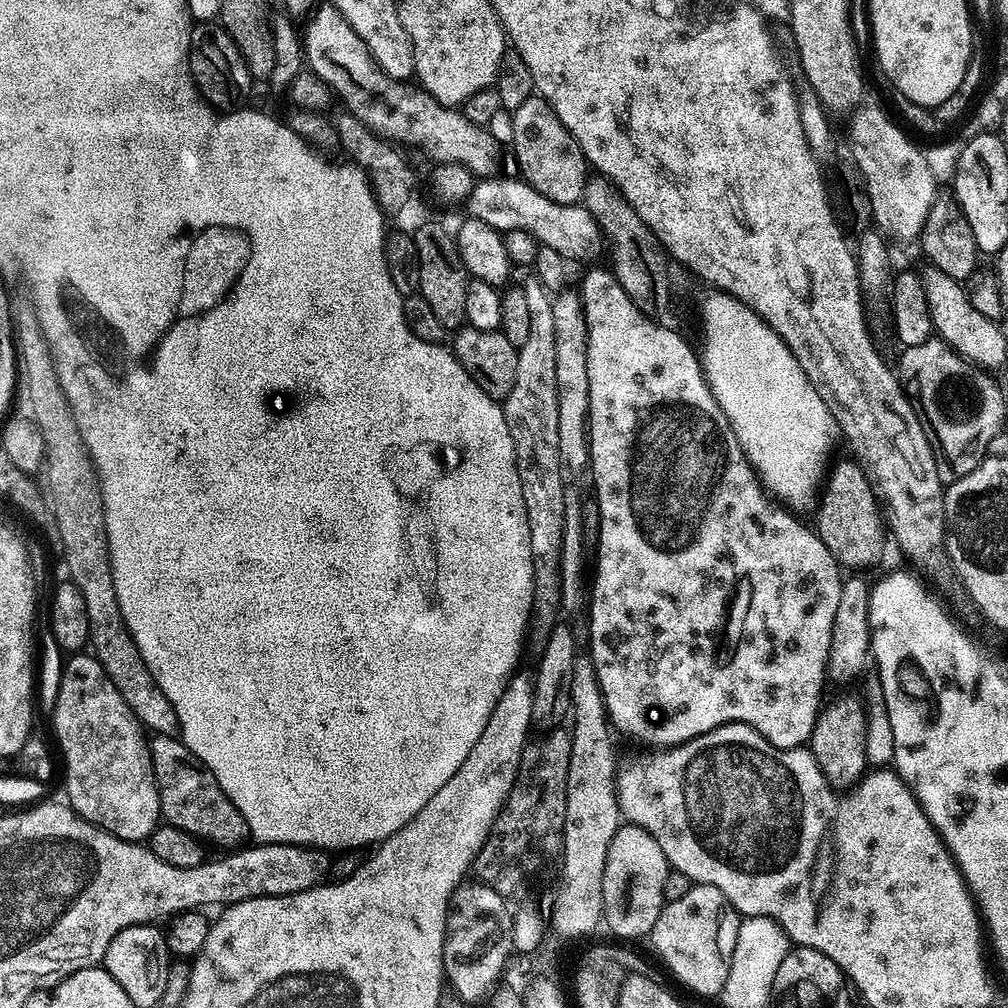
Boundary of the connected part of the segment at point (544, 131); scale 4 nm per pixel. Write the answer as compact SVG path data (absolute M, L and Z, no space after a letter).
M533 94L512 112L514 122L514 140L510 151L516 155L519 175L542 198L559 204L580 204L584 198L584 187L590 179L590 165L584 159L578 142L562 126L558 114L541 96Z

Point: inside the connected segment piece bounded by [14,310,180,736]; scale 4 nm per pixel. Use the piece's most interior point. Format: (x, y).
(77, 499)

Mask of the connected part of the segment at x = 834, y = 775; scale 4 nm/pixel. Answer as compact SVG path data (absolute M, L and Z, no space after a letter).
M848 692L837 700L832 700L823 705L822 711L816 718L816 725L812 731L810 750L818 762L824 777L833 786L848 784L852 786L859 781L866 770L866 738L867 718L865 701Z

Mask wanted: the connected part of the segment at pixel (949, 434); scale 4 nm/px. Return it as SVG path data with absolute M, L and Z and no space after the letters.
M939 338L901 353L898 376L904 395L924 425L941 481L953 484L984 461L990 438L1005 427L1004 396L987 371L969 364Z

